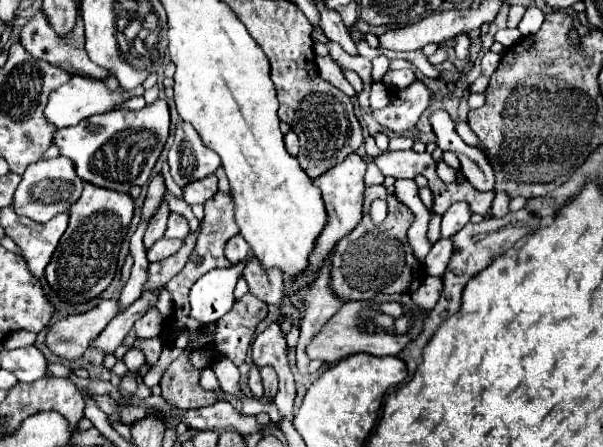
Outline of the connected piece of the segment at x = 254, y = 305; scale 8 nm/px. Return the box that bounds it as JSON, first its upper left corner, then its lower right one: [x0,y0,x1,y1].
[218,294,268,366]

